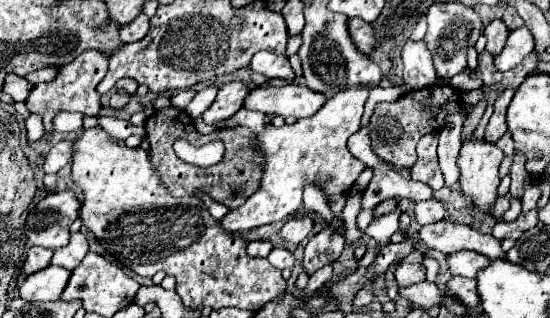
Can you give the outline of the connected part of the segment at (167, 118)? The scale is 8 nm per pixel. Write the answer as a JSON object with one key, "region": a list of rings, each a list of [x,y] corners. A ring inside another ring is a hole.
{"region":[[[165,107],[165,109],[153,111],[153,115],[145,123],[145,131],[147,131],[147,139],[151,143],[151,155],[149,157],[155,165],[155,169],[159,169],[159,175],[163,177],[163,183],[167,185],[167,191],[171,195],[185,197],[185,195],[191,195],[197,189],[203,189],[217,203],[223,203],[229,209],[237,209],[241,203],[245,203],[243,197],[253,195],[259,189],[259,179],[263,175],[263,153],[261,153],[261,149],[257,145],[257,137],[251,129],[237,127],[237,129],[223,129],[223,131],[215,131],[215,133],[209,133],[209,135],[201,135],[195,129],[193,119],[189,117],[187,111],[181,111],[177,107]],[[179,137],[191,141],[193,145],[223,141],[223,145],[225,145],[223,159],[217,165],[211,165],[211,167],[197,167],[197,165],[189,165],[189,163],[181,161],[173,151],[173,143]],[[235,187],[241,187],[241,193],[233,197]]]}

